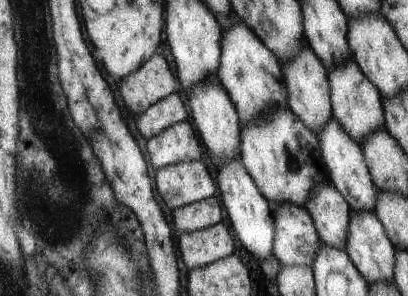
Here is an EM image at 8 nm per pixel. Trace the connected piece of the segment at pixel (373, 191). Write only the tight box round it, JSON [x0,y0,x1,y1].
[316,119,378,212]

